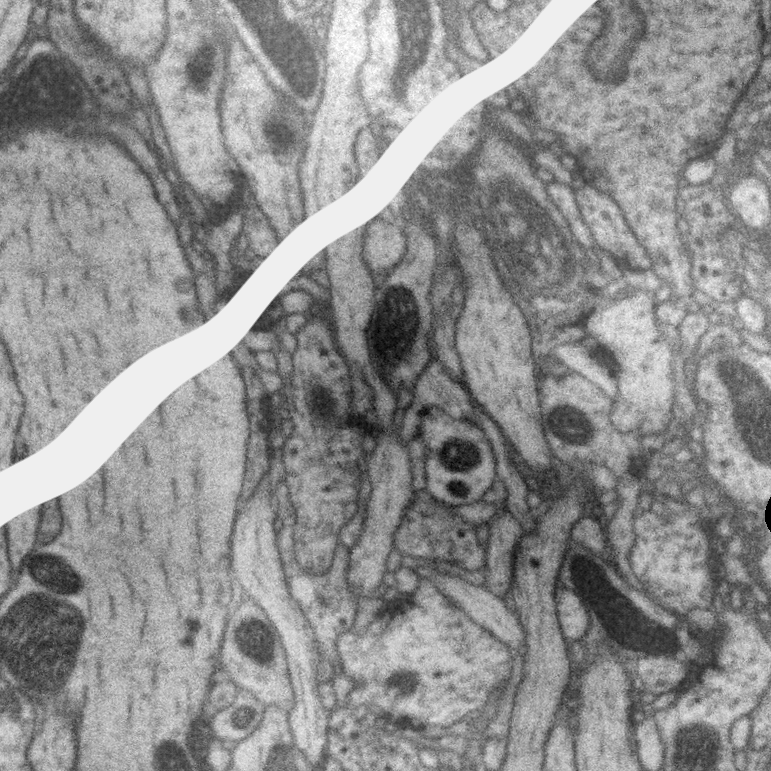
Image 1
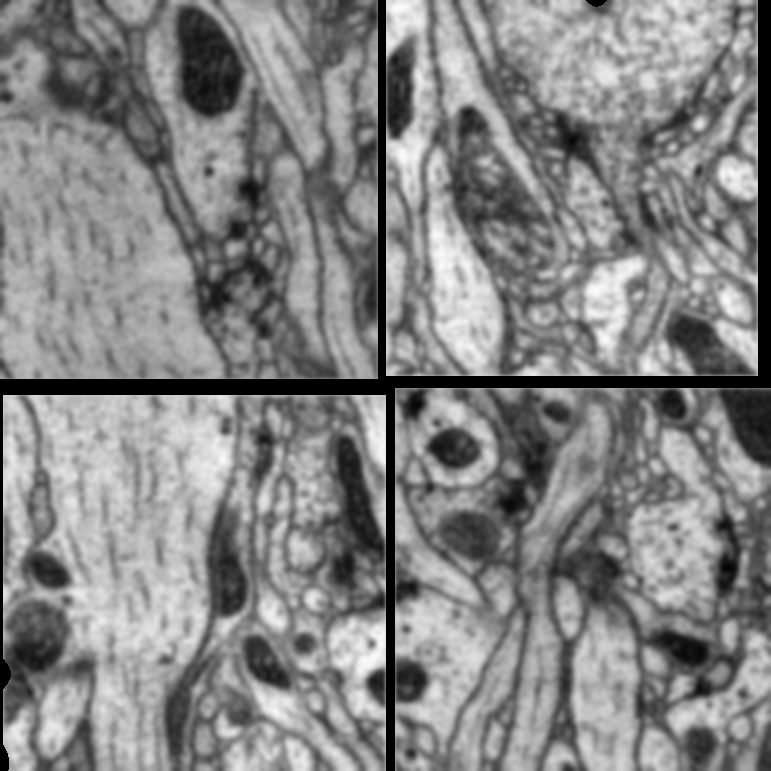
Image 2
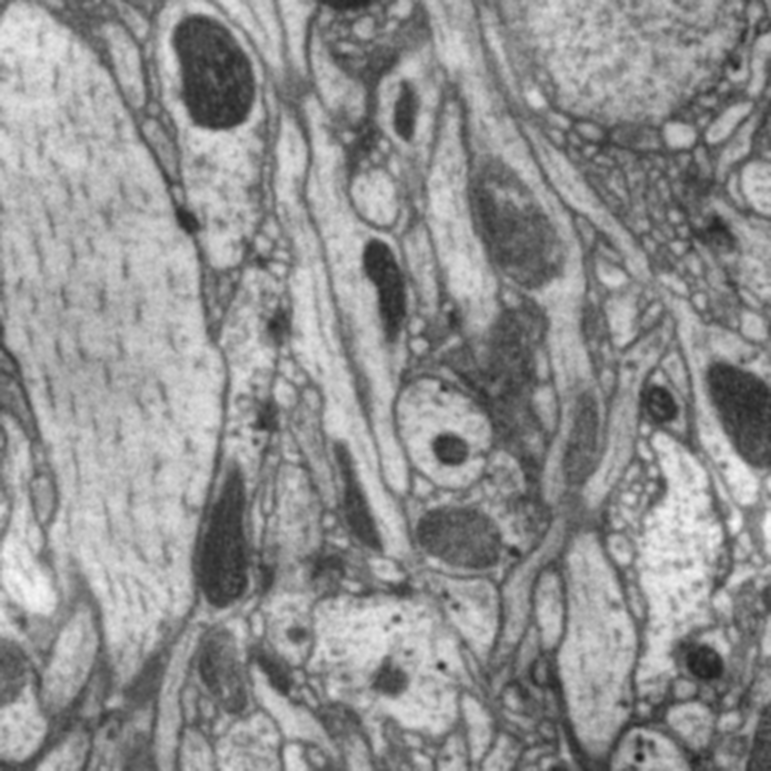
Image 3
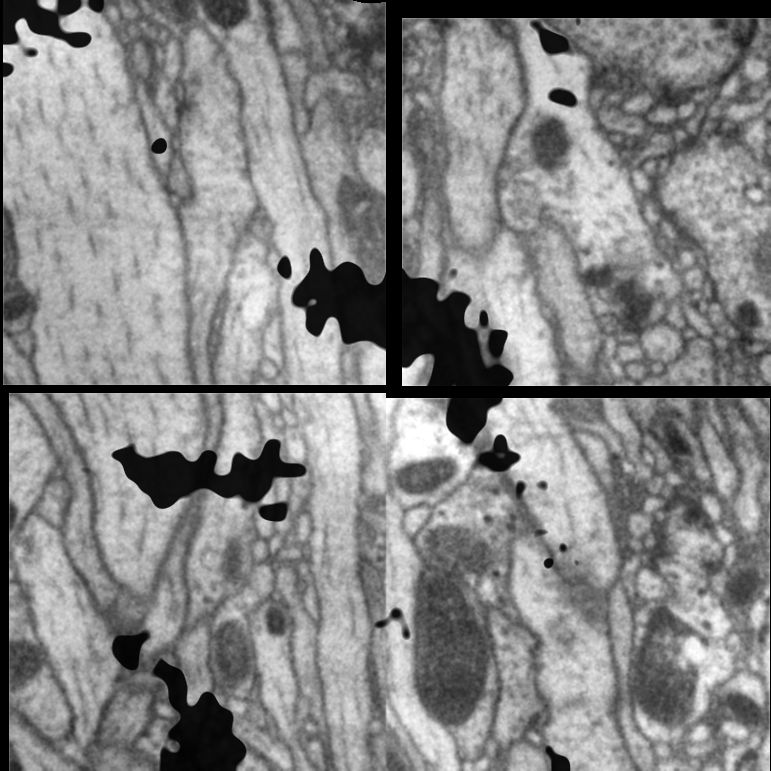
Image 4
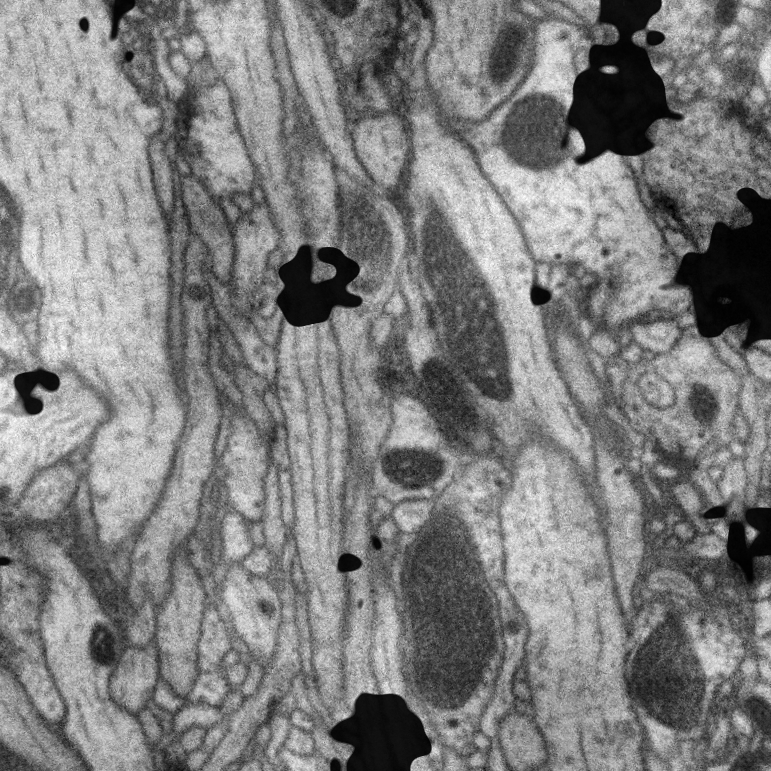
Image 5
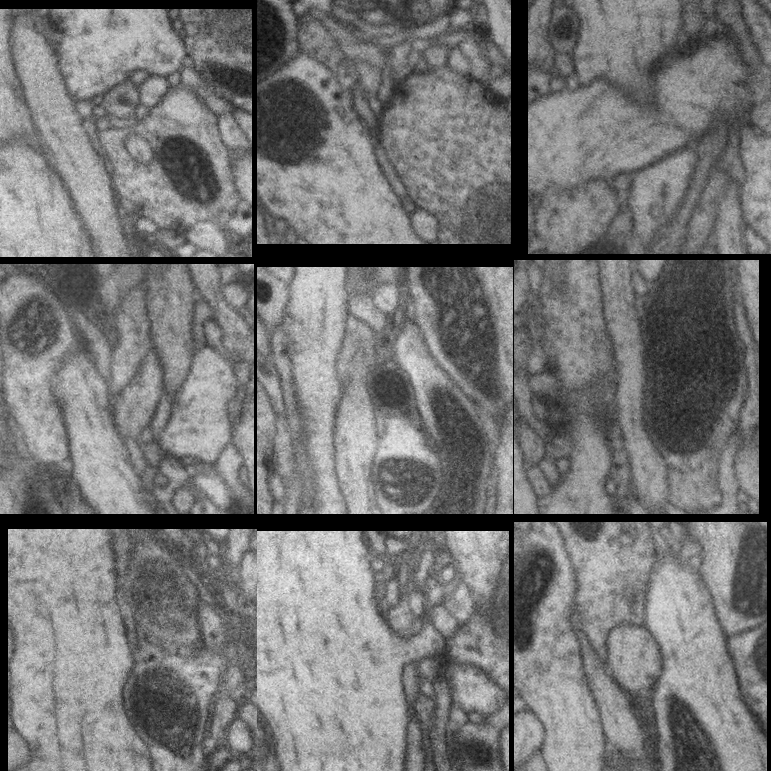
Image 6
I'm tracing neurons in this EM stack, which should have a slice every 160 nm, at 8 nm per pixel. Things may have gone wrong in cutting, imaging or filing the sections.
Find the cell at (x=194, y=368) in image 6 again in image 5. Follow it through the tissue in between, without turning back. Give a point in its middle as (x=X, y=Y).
(x=210, y=686)

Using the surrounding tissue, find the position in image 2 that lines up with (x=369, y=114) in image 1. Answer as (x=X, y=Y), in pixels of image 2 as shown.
(x=372, y=120)

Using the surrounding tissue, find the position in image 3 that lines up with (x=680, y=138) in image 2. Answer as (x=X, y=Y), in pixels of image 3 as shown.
(x=693, y=148)

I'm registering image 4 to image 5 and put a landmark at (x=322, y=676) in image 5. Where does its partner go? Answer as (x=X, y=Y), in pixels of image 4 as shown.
(x=331, y=683)

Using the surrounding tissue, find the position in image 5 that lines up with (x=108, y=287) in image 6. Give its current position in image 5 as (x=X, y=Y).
(x=111, y=538)

